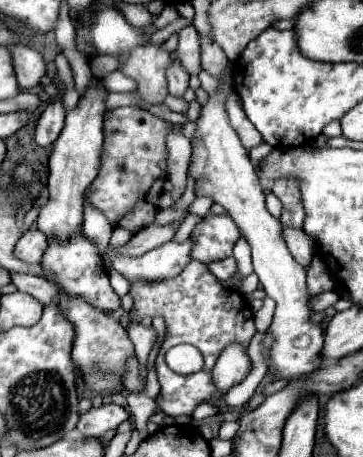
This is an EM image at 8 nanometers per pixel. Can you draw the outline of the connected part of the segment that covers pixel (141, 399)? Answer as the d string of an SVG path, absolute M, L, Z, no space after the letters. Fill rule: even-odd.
M143 387L137 389L137 391L131 391L129 397L129 409L131 409L131 415L135 419L135 429L141 433L141 441L147 439L147 419L151 415L157 413L157 405L155 405L155 399L149 399L143 395Z

